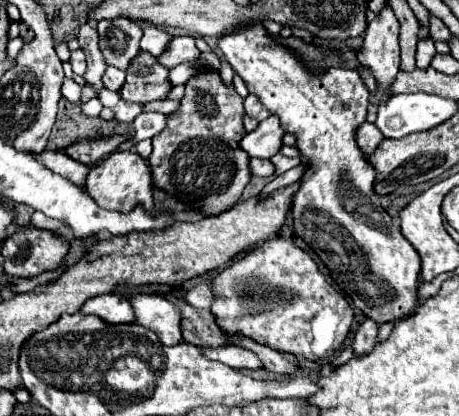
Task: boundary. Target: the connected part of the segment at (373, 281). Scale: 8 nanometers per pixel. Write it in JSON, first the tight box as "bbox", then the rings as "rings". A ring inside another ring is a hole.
{"bbox":[218,26,422,324],"rings":[[[250,26],[236,30],[218,40],[228,64],[238,76],[244,78],[248,90],[260,98],[260,102],[280,118],[286,132],[298,138],[296,148],[304,158],[308,158],[308,170],[300,180],[300,190],[296,192],[296,202],[292,208],[294,234],[302,238],[326,264],[332,280],[344,290],[352,306],[362,310],[376,324],[396,322],[408,318],[418,308],[418,280],[422,272],[422,260],[418,250],[402,236],[400,226],[392,222],[386,208],[380,206],[380,198],[372,190],[374,170],[366,162],[364,152],[356,144],[356,128],[366,120],[366,108],[370,92],[364,86],[362,76],[356,70],[328,68],[322,74],[306,70],[298,56],[274,42],[264,26]]]}

